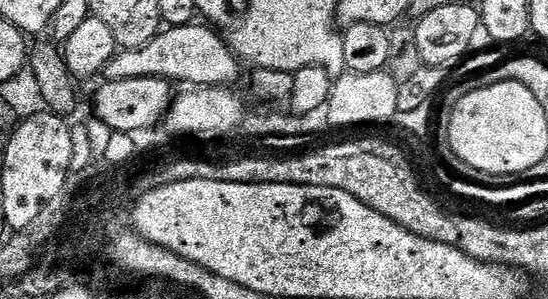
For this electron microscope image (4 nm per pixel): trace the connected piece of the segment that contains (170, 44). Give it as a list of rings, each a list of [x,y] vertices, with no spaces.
[[[194,21],[182,27],[169,27],[139,49],[118,50],[117,54],[111,57],[111,61],[107,61],[104,78],[108,81],[131,81],[131,77],[155,77],[167,79],[173,85],[185,83],[181,85],[193,87],[227,87],[236,84],[236,79],[241,75],[241,67],[243,68],[242,60],[238,59],[232,46],[226,40],[224,43],[216,34],[220,35],[212,26],[201,21]]]

